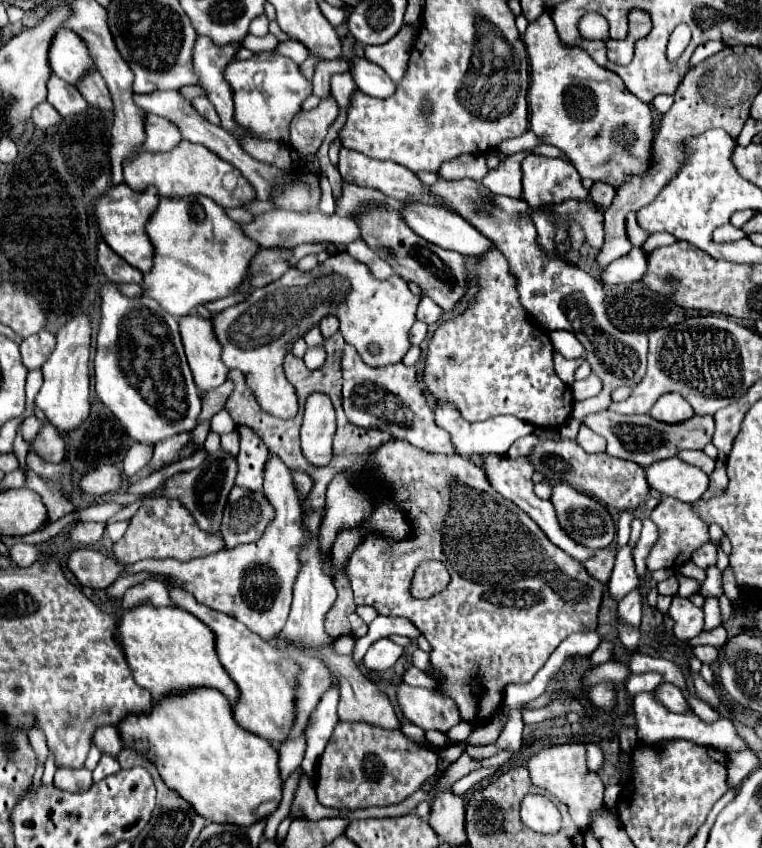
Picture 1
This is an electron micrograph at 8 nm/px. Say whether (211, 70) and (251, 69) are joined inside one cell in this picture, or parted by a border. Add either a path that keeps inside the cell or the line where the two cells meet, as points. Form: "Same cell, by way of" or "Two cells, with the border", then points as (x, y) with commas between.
Two cells, with the border (235, 60), (229, 63), (222, 72), (222, 78), (225, 78), (225, 81), (230, 85), (230, 90), (232, 90), (234, 109)

